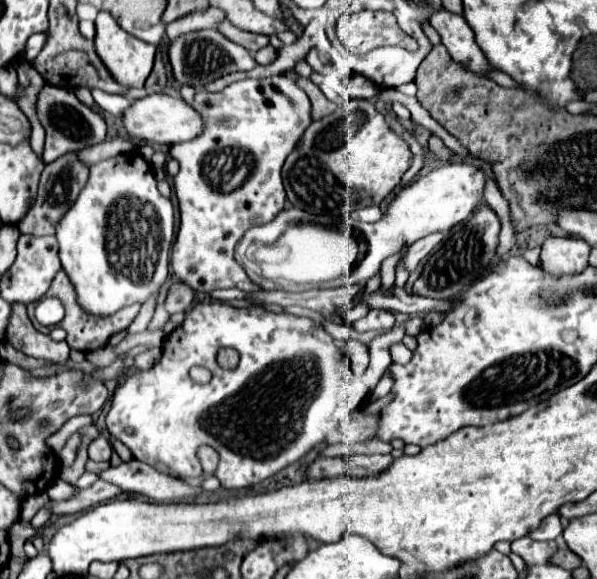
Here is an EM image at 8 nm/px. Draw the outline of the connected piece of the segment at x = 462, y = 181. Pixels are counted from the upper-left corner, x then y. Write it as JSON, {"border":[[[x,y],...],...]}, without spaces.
{"border":[[[452,162],[446,164],[438,170],[428,172],[426,176],[414,180],[412,184],[400,188],[394,198],[390,200],[386,212],[382,218],[374,224],[358,222],[358,230],[362,232],[366,240],[366,256],[352,268],[352,272],[340,280],[336,280],[336,286],[346,286],[346,284],[362,284],[374,274],[380,272],[382,262],[388,256],[394,256],[402,252],[404,244],[410,246],[416,240],[434,234],[434,232],[444,232],[450,230],[452,226],[464,222],[466,218],[472,216],[476,206],[482,202],[482,192],[484,192],[484,180],[486,174],[472,162]]]}

